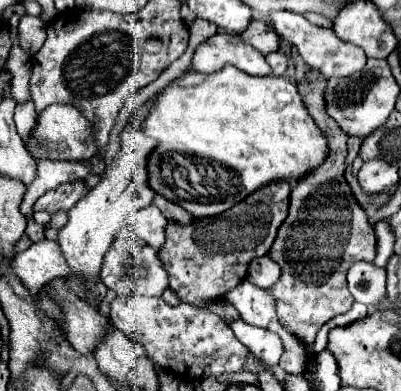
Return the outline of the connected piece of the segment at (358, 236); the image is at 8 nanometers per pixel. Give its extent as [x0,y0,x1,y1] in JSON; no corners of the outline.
[269,72,377,342]

